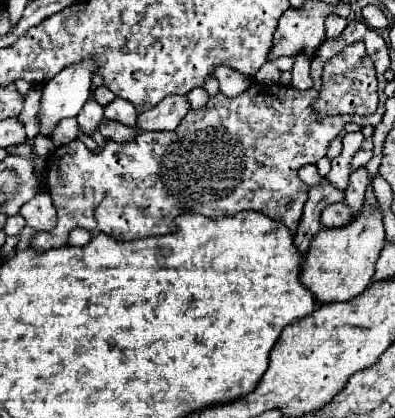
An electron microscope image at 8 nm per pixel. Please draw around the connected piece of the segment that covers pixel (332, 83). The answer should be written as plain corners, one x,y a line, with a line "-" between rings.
361,41
345,47
341,53
331,57
323,67
321,81
323,81
323,85
313,103
313,111
327,116
346,114
366,116
375,113
375,109
377,109
377,77
375,77
373,59
367,55
365,45

